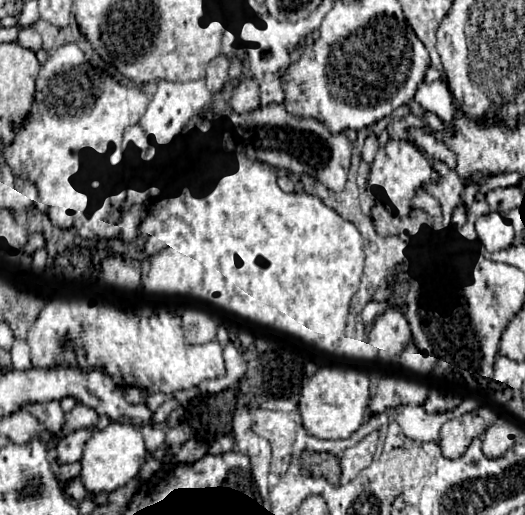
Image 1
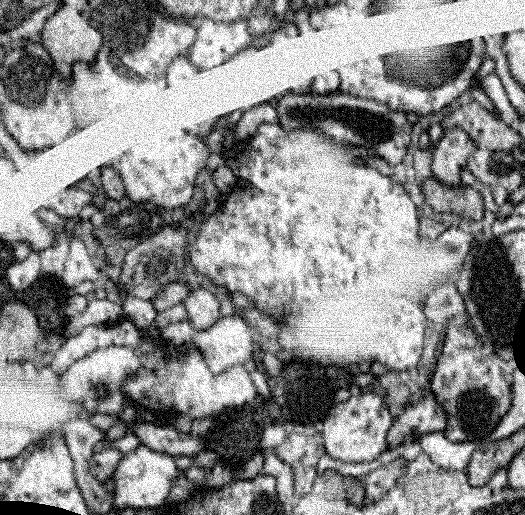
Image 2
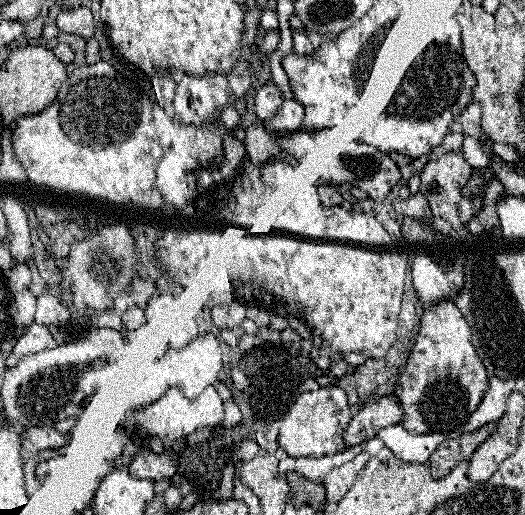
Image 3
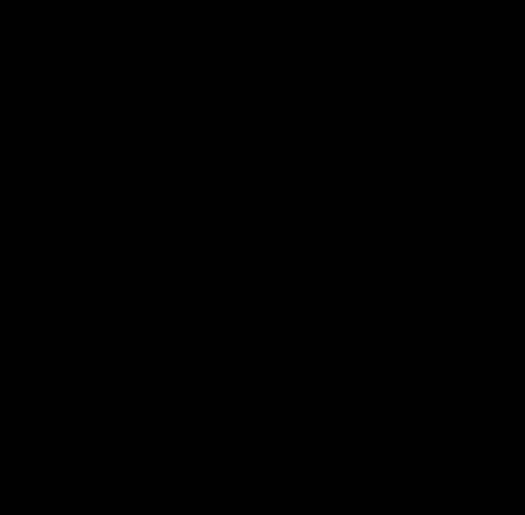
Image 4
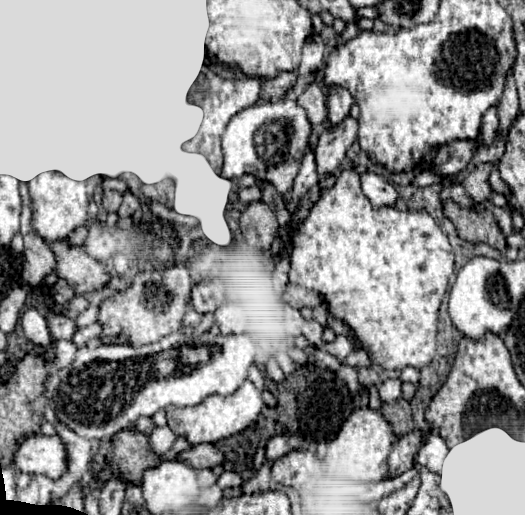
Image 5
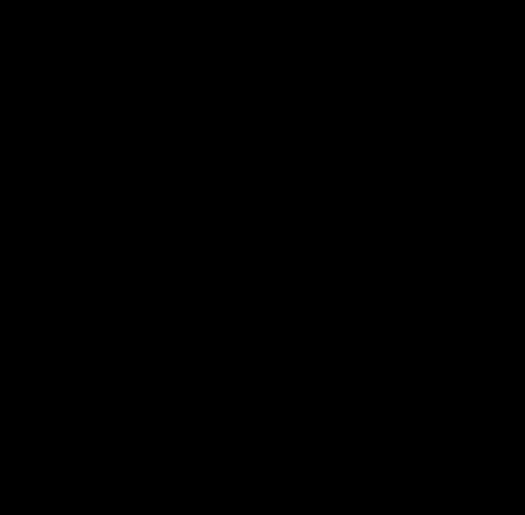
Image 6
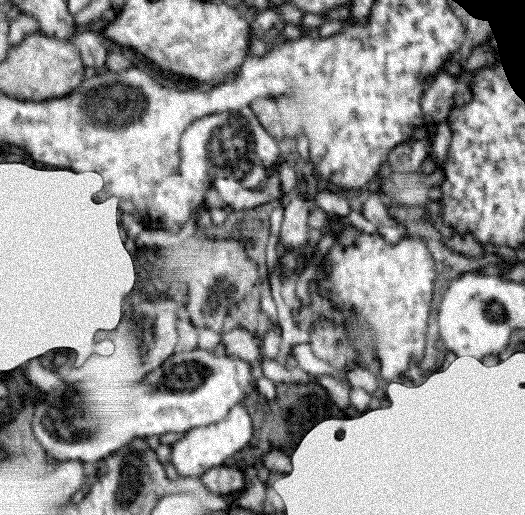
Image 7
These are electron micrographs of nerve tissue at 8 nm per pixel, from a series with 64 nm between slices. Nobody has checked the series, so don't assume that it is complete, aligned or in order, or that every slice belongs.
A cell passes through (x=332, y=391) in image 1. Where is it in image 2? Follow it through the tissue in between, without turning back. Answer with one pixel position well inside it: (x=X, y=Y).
(x=354, y=432)

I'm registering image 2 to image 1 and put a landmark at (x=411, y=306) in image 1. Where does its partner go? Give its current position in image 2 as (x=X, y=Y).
(x=462, y=275)

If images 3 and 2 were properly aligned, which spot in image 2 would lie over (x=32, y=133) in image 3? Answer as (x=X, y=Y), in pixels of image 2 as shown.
(x=81, y=73)

